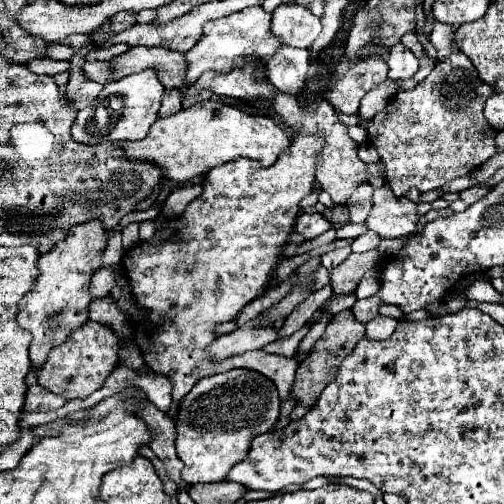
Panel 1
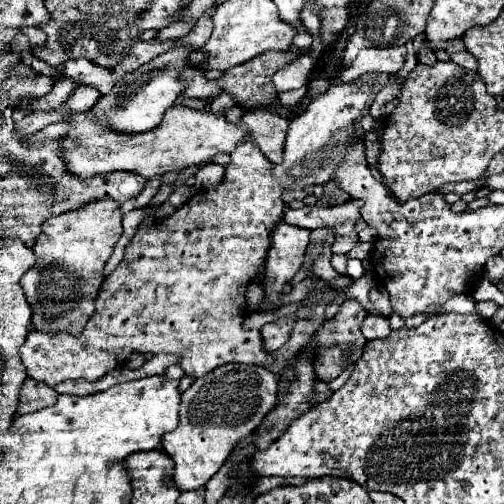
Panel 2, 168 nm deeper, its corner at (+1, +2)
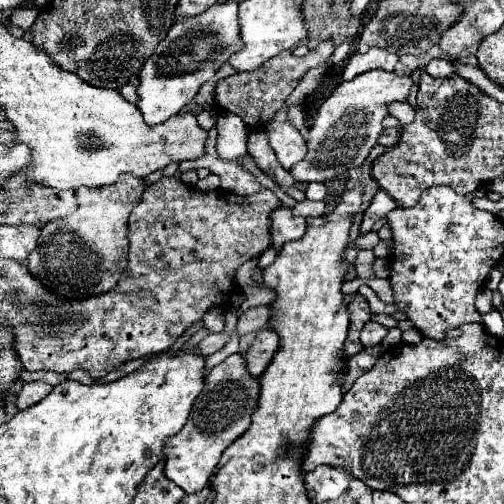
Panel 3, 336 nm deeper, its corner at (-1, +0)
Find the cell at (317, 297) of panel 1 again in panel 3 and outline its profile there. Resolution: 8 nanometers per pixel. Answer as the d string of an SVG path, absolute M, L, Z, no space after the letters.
M261 330L245 352L247 370L251 376L259 376L271 362L273 352L279 348L279 336L273 330Z

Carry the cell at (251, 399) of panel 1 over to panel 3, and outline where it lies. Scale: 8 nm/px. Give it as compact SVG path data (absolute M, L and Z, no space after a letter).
M231 354L219 366L215 366L207 374L207 386L195 400L187 424L177 436L169 438L165 446L165 476L187 494L205 488L215 466L219 464L223 450L249 428L251 414L257 408L257 398L259 380L249 376L245 368L245 358L241 354Z

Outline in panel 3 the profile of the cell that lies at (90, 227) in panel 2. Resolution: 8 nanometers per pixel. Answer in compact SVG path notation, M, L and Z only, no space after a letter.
M121 176L113 186L75 190L77 210L43 226L37 248L27 258L31 274L61 296L93 296L111 290L127 266L127 220L145 188L145 178Z

